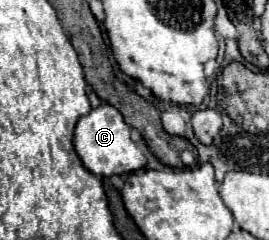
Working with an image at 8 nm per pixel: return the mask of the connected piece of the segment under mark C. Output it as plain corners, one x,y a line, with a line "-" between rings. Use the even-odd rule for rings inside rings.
100,104
98,108
90,110
90,114
78,120
74,132
74,148
82,164
96,176
130,174
146,166
146,156
130,138
130,126
124,122
122,114
110,104

